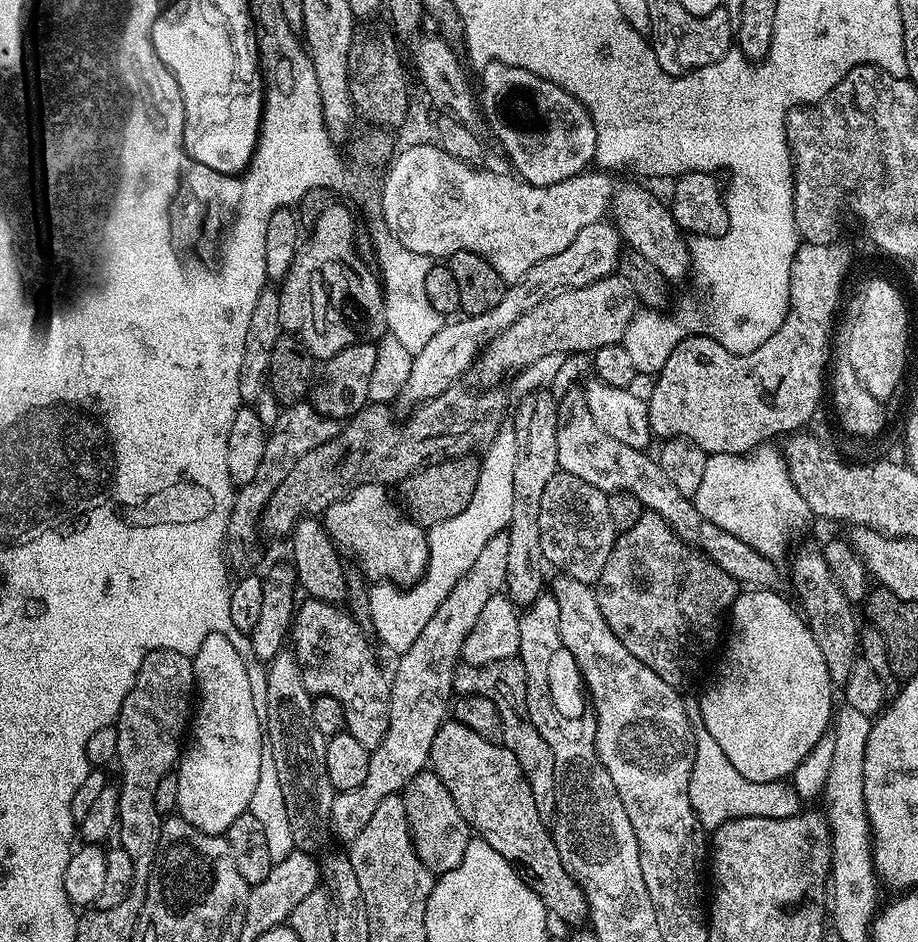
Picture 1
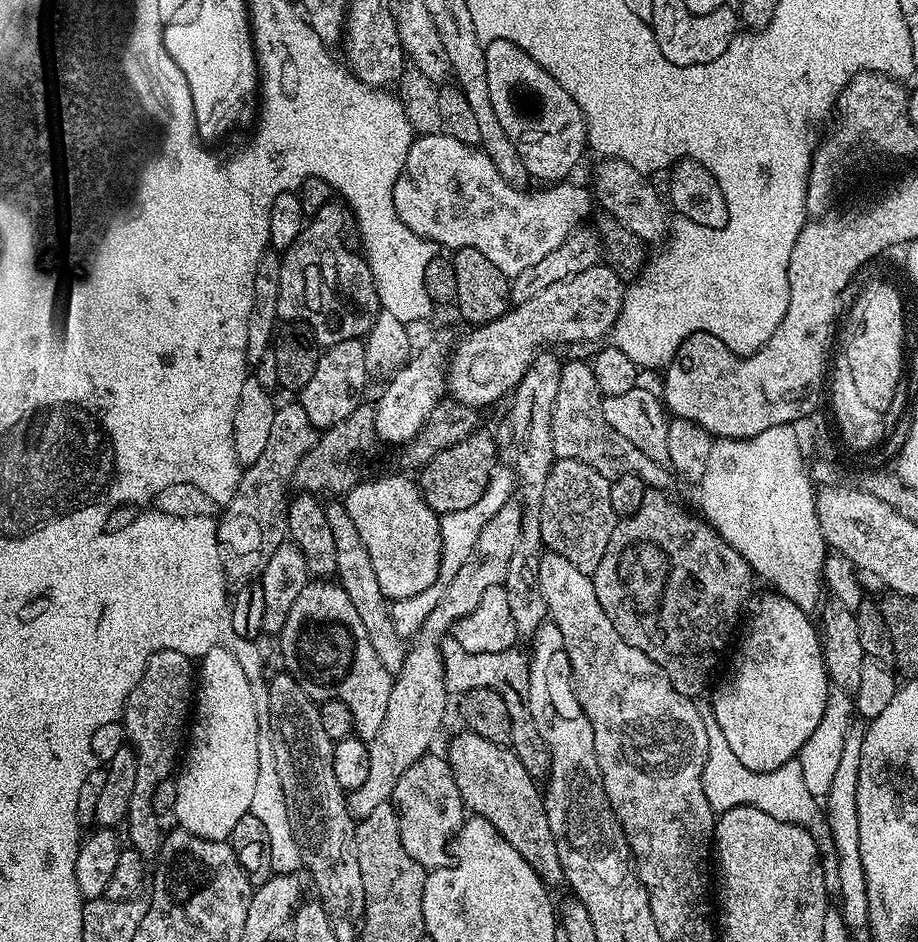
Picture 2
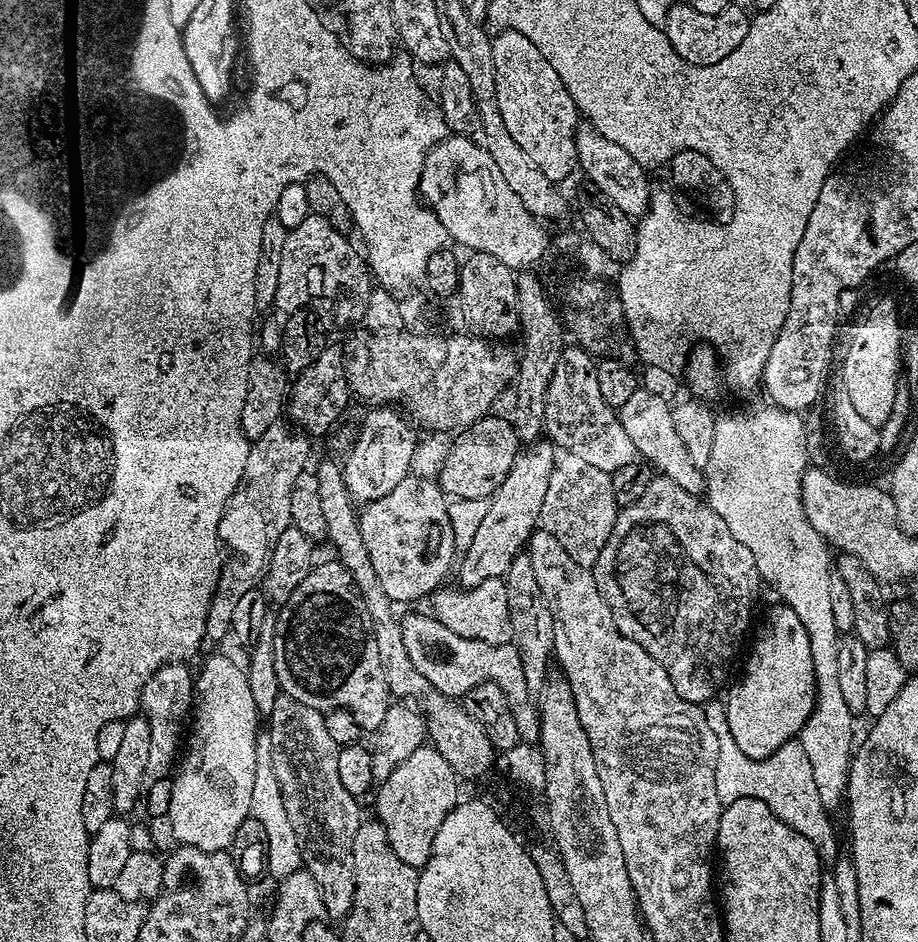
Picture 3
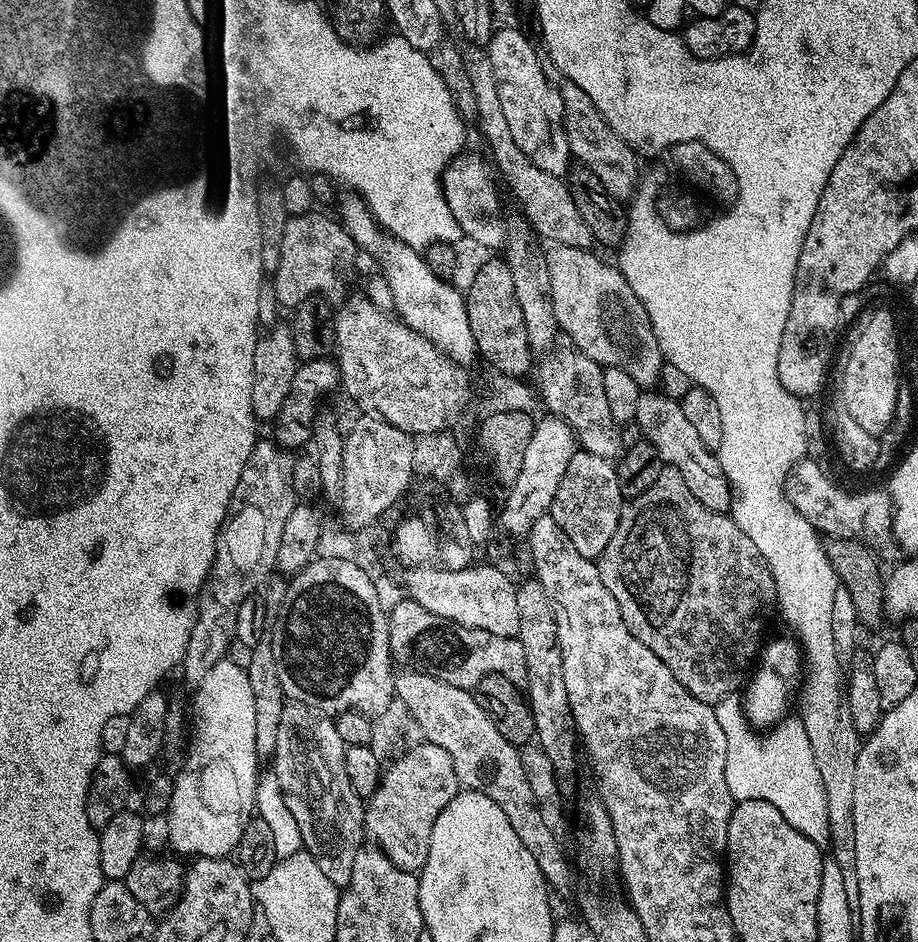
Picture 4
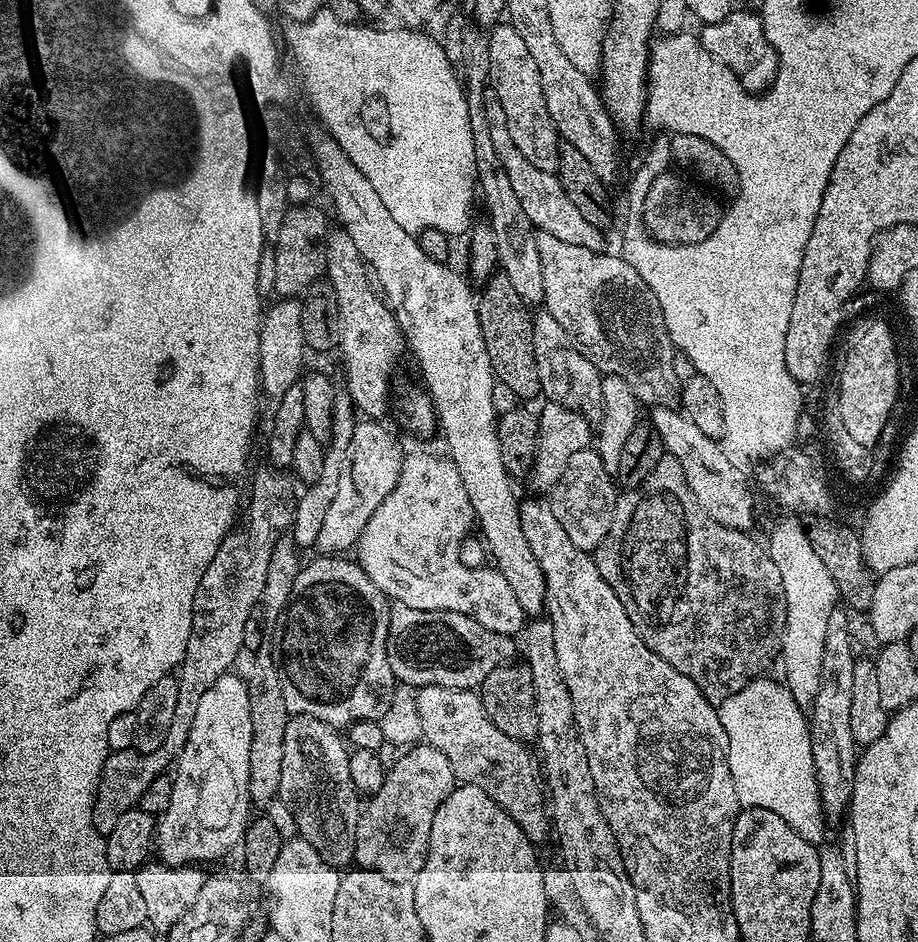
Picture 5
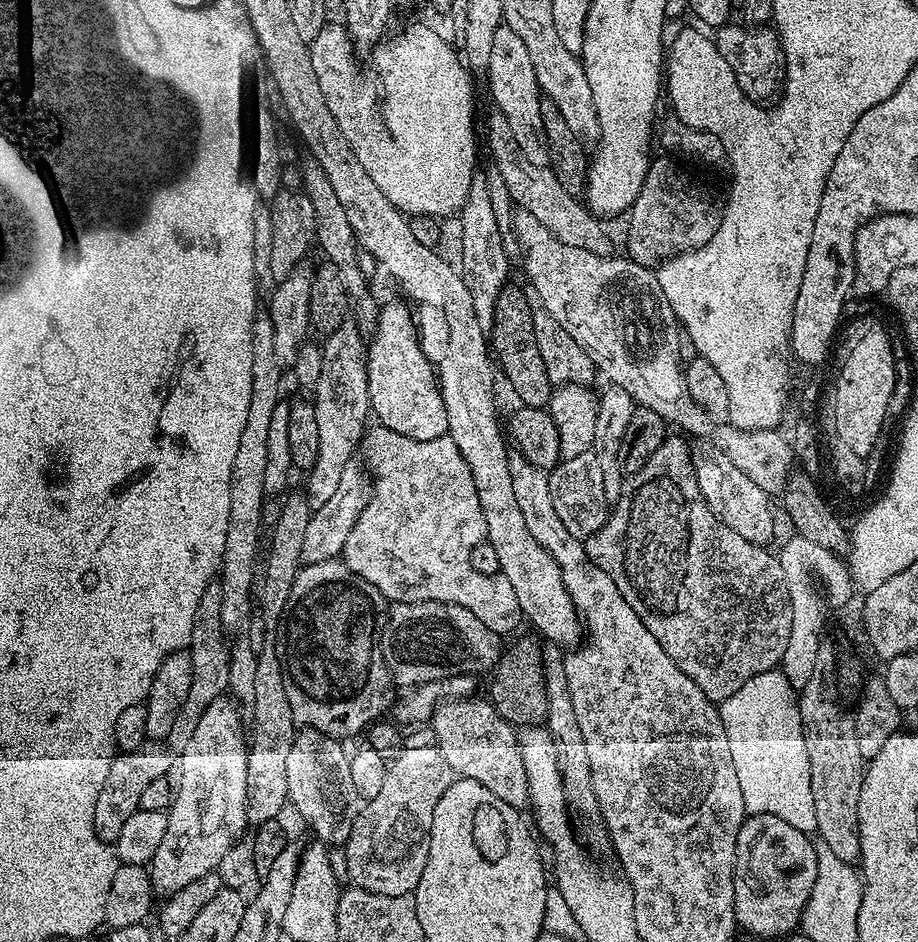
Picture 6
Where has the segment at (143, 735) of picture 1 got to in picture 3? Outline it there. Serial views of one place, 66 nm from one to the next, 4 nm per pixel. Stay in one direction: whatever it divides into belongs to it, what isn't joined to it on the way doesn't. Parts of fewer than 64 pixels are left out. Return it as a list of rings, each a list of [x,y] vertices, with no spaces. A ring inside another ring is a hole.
[[[184,662],[162,665],[158,670],[154,670],[154,674],[150,674],[140,695],[142,715],[148,719],[150,726],[150,758],[146,762],[145,781],[165,779],[177,763],[178,753],[182,748],[182,737],[186,732],[186,721],[194,708],[194,672],[193,669],[191,672],[188,666]],[[184,719],[186,719],[185,724]],[[180,735],[182,735],[181,740]],[[176,751],[178,751],[177,756]],[[172,763],[174,763],[173,768]]]

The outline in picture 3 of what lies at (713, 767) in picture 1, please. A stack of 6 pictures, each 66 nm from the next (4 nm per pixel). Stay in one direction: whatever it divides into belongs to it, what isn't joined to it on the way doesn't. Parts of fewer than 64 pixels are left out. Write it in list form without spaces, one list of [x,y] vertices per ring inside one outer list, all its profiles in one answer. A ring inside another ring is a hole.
[[[731,732],[718,736],[718,766],[716,767],[716,785],[724,804],[738,798],[758,798],[765,808],[777,816],[786,826],[798,830],[818,850],[821,865],[832,866],[842,855],[840,840],[836,837],[836,828],[832,825],[833,817],[824,808],[815,785],[814,773],[806,751],[799,742],[783,744],[772,756],[765,760],[751,760],[734,742]]]

